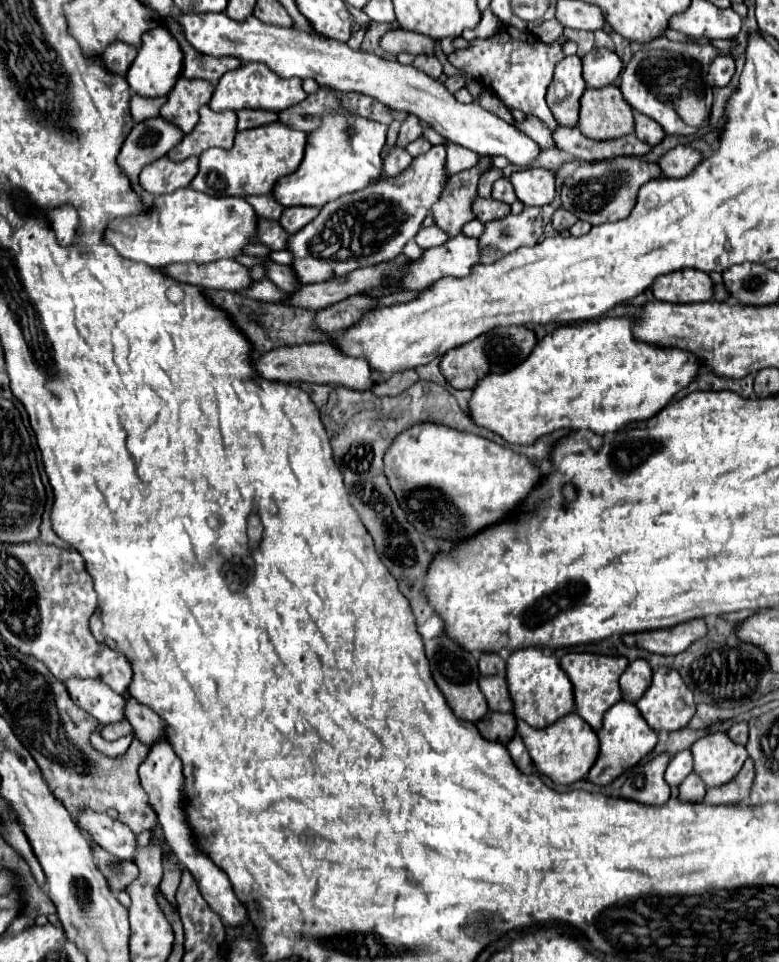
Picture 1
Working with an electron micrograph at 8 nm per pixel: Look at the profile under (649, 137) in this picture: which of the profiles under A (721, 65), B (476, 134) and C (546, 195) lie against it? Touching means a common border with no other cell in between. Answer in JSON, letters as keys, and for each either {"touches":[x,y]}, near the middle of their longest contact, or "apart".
{"A":"apart","B":"apart","C":"apart"}

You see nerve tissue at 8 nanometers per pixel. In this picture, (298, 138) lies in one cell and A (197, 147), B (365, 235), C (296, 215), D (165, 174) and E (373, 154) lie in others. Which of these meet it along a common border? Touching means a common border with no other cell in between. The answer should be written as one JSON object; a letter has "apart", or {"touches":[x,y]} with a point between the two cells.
{"A":{"touches":[220,147]},"B":"apart","C":"apart","D":{"touches":[197,171]},"E":{"touches":[295,169]}}

